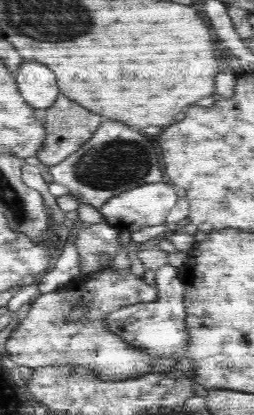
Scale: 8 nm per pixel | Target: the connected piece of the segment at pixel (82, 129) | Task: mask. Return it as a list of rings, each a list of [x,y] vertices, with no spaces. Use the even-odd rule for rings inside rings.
[[[58,96],[54,106],[46,108],[46,116],[44,119],[44,127],[46,127],[46,140],[42,144],[42,150],[36,154],[36,158],[40,161],[41,166],[54,167],[56,164],[62,163],[68,156],[77,152],[103,124],[102,118],[96,116],[94,112],[74,104],[67,96]]]

